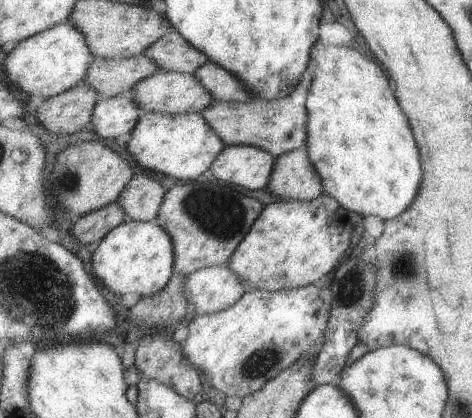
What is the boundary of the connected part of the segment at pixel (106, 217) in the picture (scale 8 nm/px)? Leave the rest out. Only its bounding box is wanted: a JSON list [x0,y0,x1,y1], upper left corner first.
[71,202,127,245]

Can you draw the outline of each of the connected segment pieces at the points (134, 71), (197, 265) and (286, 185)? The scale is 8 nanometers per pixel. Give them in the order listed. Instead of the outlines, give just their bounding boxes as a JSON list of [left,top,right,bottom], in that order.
[[83,56,160,99],[151,181,265,276],[266,148,324,201]]

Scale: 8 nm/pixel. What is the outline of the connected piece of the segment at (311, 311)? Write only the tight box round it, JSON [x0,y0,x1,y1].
[181,284,329,400]

